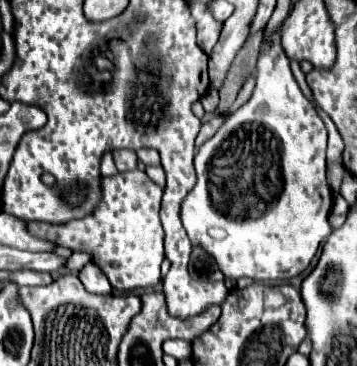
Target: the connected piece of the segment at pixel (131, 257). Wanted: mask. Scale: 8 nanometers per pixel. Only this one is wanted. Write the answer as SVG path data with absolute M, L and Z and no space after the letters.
M129 170L115 174L115 178L101 178L101 200L89 216L69 220L59 226L47 222L27 222L27 226L31 234L37 234L57 246L91 254L91 262L105 272L109 284L119 292L153 288L161 280L159 266L165 258L163 228L159 222L161 196L163 186L149 180L143 170Z

